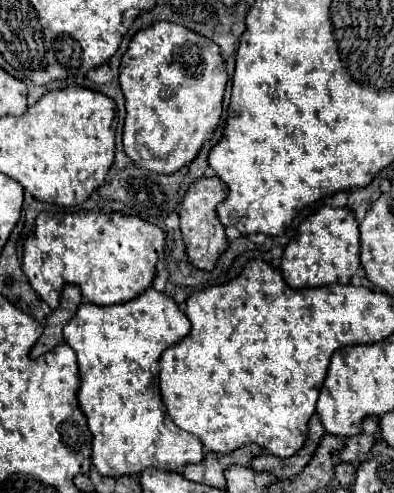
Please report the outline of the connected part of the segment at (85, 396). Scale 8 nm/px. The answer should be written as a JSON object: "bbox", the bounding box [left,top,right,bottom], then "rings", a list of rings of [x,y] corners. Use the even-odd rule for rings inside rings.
{"bbox":[64,288,204,476],"rings":[[[154,288],[144,290],[130,302],[104,308],[82,302],[76,310],[76,316],[64,326],[64,340],[78,356],[78,404],[86,416],[88,430],[92,432],[92,464],[102,476],[140,474],[148,466],[182,472],[184,464],[198,464],[204,458],[204,446],[200,440],[186,430],[180,430],[170,420],[158,390],[160,354],[168,346],[180,342],[188,332],[190,320],[180,312],[178,304]]]}

